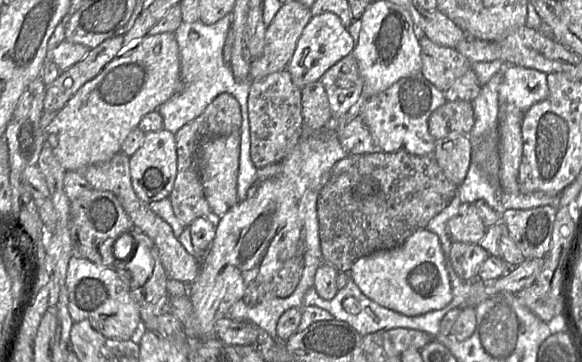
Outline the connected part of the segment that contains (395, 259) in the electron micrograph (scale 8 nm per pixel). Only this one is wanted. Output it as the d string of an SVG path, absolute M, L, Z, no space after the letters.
M425 228L414 232L396 248L377 251L358 259L350 268L349 276L366 297L405 316L442 309L452 298L440 240Z

